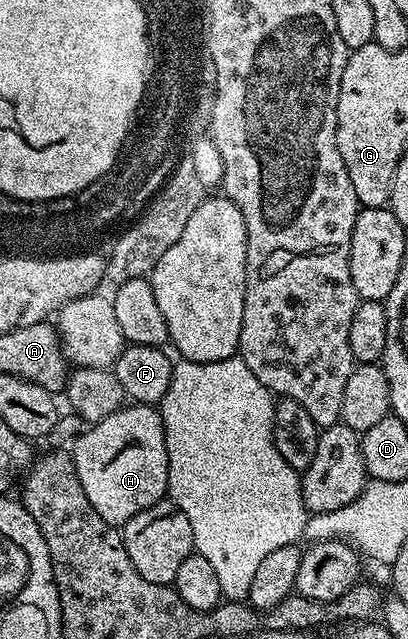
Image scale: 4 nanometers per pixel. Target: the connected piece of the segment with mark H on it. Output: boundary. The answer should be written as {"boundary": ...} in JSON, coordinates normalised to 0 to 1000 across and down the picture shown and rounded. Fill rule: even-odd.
{"boundary":[[[316,631],[262,656],[225,660],[176,692],[174,714],[223,793],[267,822],[304,823],[341,800],[390,787],[414,770],[414,714],[392,645],[370,634]]]}

